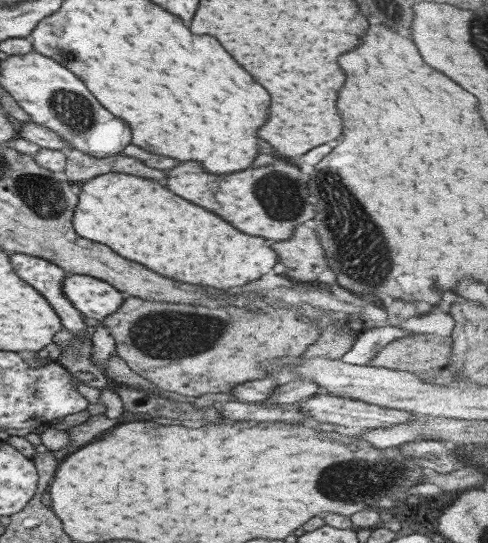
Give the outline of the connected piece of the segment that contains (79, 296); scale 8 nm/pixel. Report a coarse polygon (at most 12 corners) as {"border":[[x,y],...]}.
{"border":[[73,273],[61,292],[93,322],[117,311],[125,294]]}

